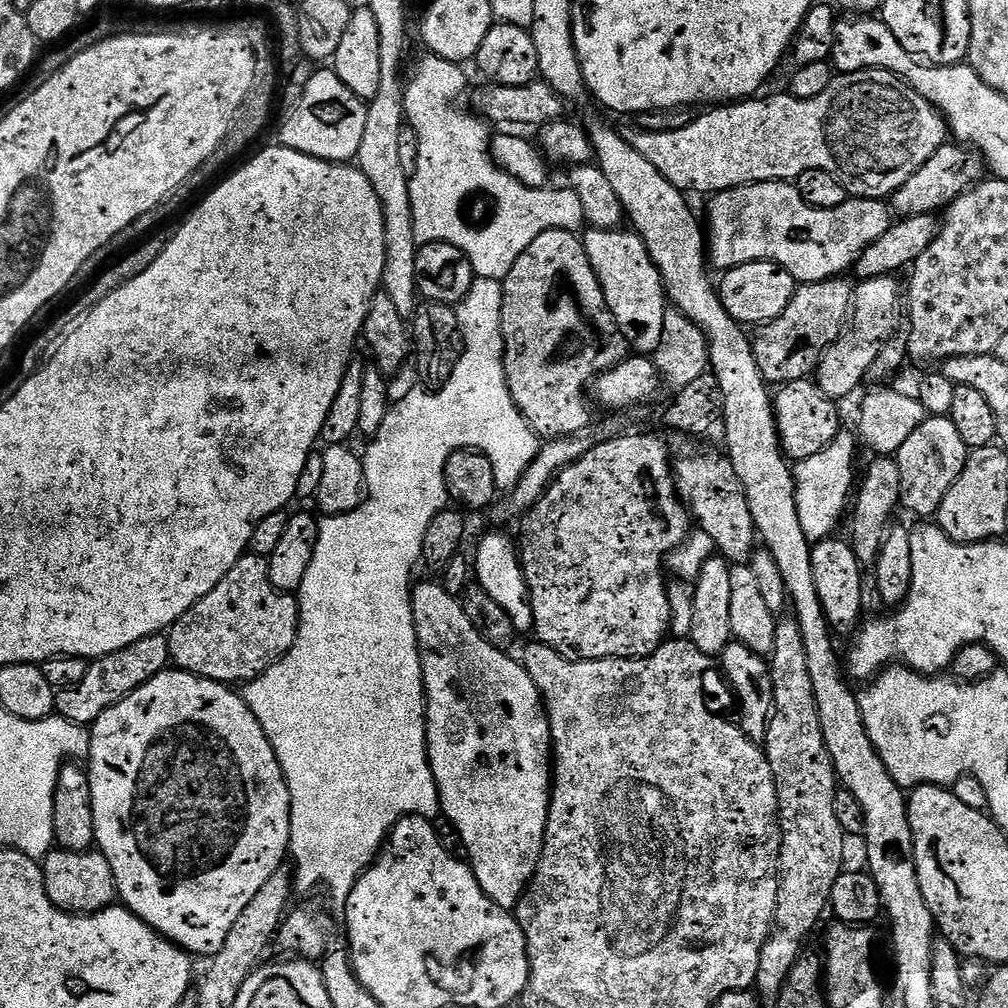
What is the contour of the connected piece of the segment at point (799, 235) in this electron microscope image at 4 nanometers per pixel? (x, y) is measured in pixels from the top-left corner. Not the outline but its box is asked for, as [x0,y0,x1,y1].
[706,180,894,284]

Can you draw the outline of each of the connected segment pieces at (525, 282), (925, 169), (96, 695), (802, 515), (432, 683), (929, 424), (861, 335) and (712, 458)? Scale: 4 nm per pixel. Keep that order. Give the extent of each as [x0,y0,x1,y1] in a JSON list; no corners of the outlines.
[[502,230,630,440],[890,142,986,218],[56,634,170,726],[794,430,857,542],[412,580,554,911],[894,416,969,517],[814,276,902,401],[674,451,758,565]]

